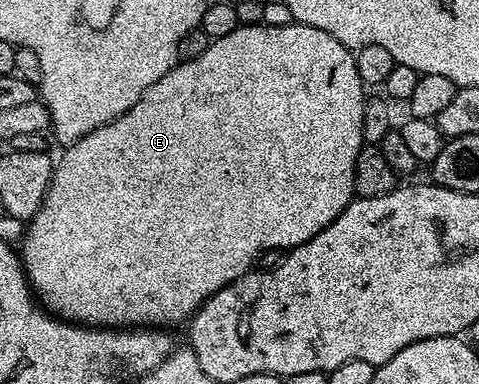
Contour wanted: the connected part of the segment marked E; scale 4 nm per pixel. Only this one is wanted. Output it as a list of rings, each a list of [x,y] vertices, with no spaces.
[[[296,23],[287,27],[271,27],[270,25],[263,24],[238,24],[237,29],[231,31],[231,35],[212,38],[207,51],[203,51],[203,55],[199,55],[199,59],[178,61],[176,65],[167,71],[167,75],[163,75],[163,79],[159,79],[159,83],[151,83],[151,87],[147,87],[147,91],[143,91],[143,95],[139,99],[139,103],[135,103],[135,107],[131,107],[126,113],[119,115],[111,123],[107,123],[103,127],[99,127],[95,131],[83,135],[62,152],[65,154],[61,158],[59,156],[56,158],[53,167],[53,178],[49,184],[48,191],[45,193],[43,203],[36,215],[24,226],[25,238],[22,239],[21,245],[19,244],[21,266],[25,269],[26,277],[29,278],[29,288],[33,290],[37,300],[41,302],[48,312],[52,313],[55,317],[61,318],[63,321],[72,321],[75,325],[104,327],[106,329],[170,327],[169,325],[181,324],[181,326],[184,326],[208,297],[215,295],[223,287],[232,285],[242,275],[250,272],[258,264],[258,257],[261,253],[268,249],[288,251],[294,249],[297,245],[302,245],[311,239],[315,239],[315,235],[319,235],[319,231],[327,228],[349,206],[350,201],[354,200],[355,190],[353,188],[353,180],[355,179],[355,163],[363,148],[363,107],[365,106],[366,96],[367,89],[359,79],[359,71],[355,67],[354,54],[343,43],[339,43],[339,39],[327,35],[327,31],[319,31],[319,27],[298,25]]]

